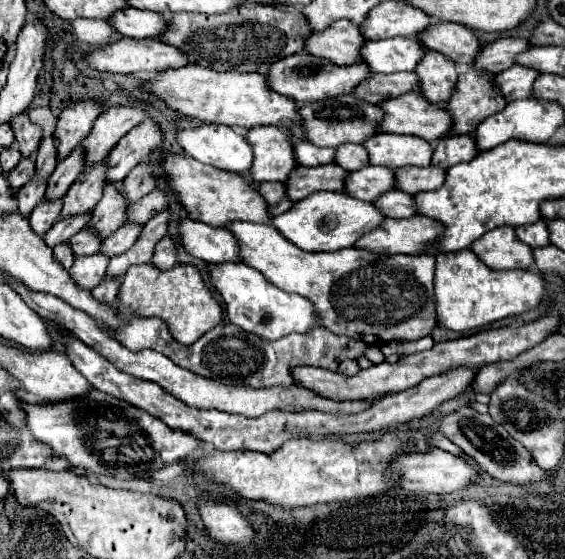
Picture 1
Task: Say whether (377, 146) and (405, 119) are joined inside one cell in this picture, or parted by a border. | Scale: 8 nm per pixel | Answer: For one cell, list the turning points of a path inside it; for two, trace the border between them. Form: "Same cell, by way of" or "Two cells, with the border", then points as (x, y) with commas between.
Two cells, with the border (379, 132), (400, 135), (415, 135), (416, 137), (421, 137), (422, 139), (429, 141), (431, 144), (434, 144)

